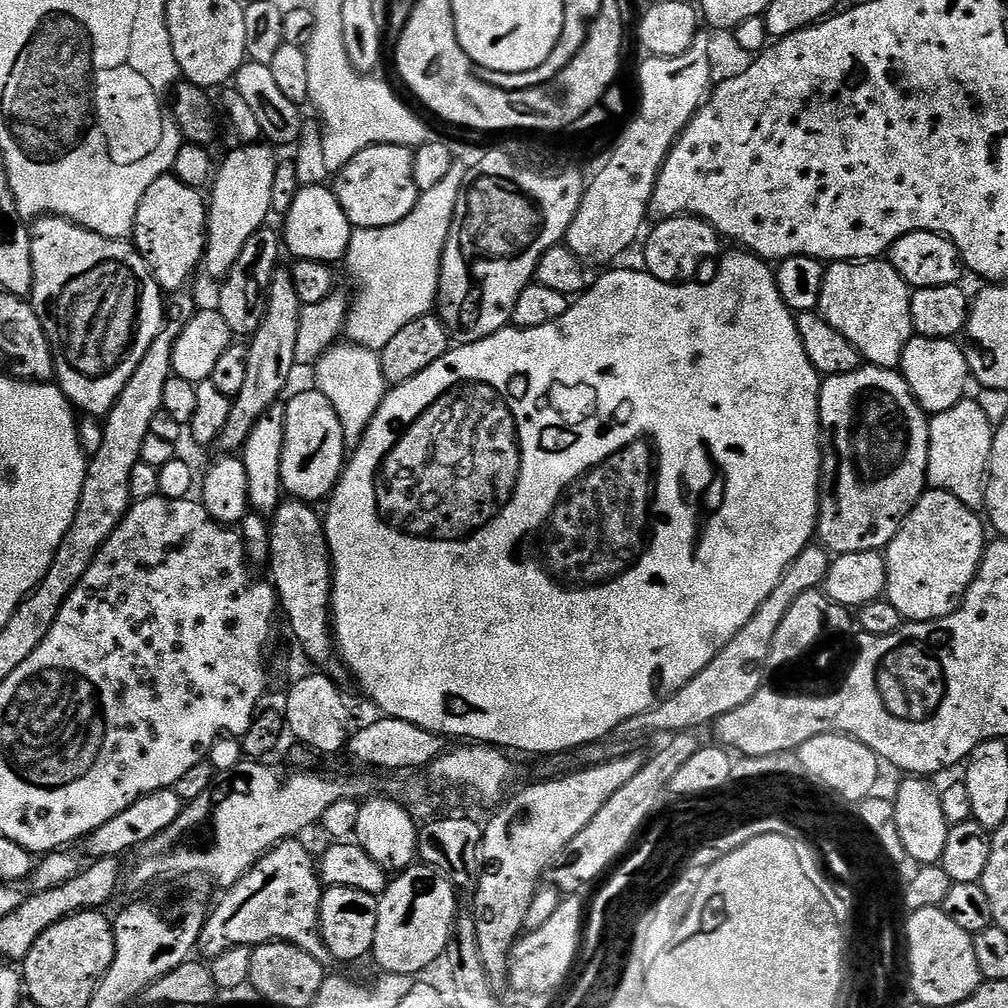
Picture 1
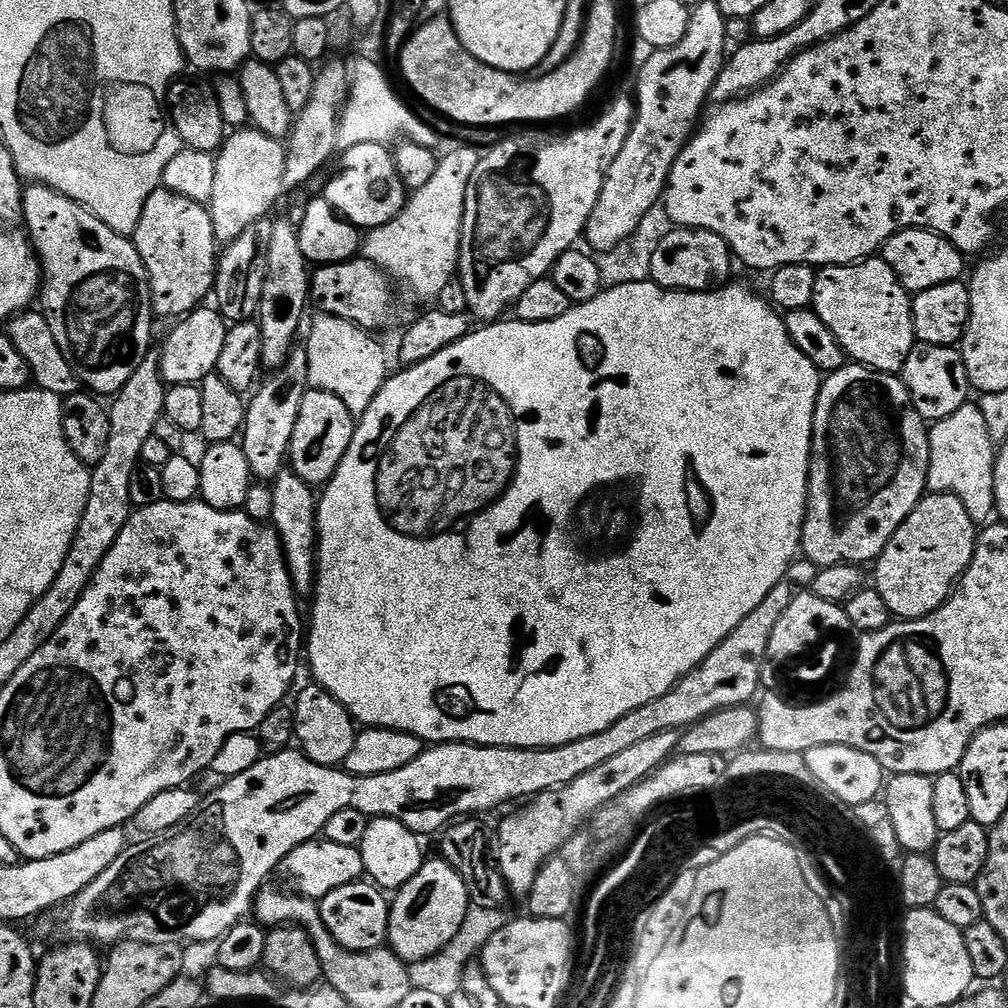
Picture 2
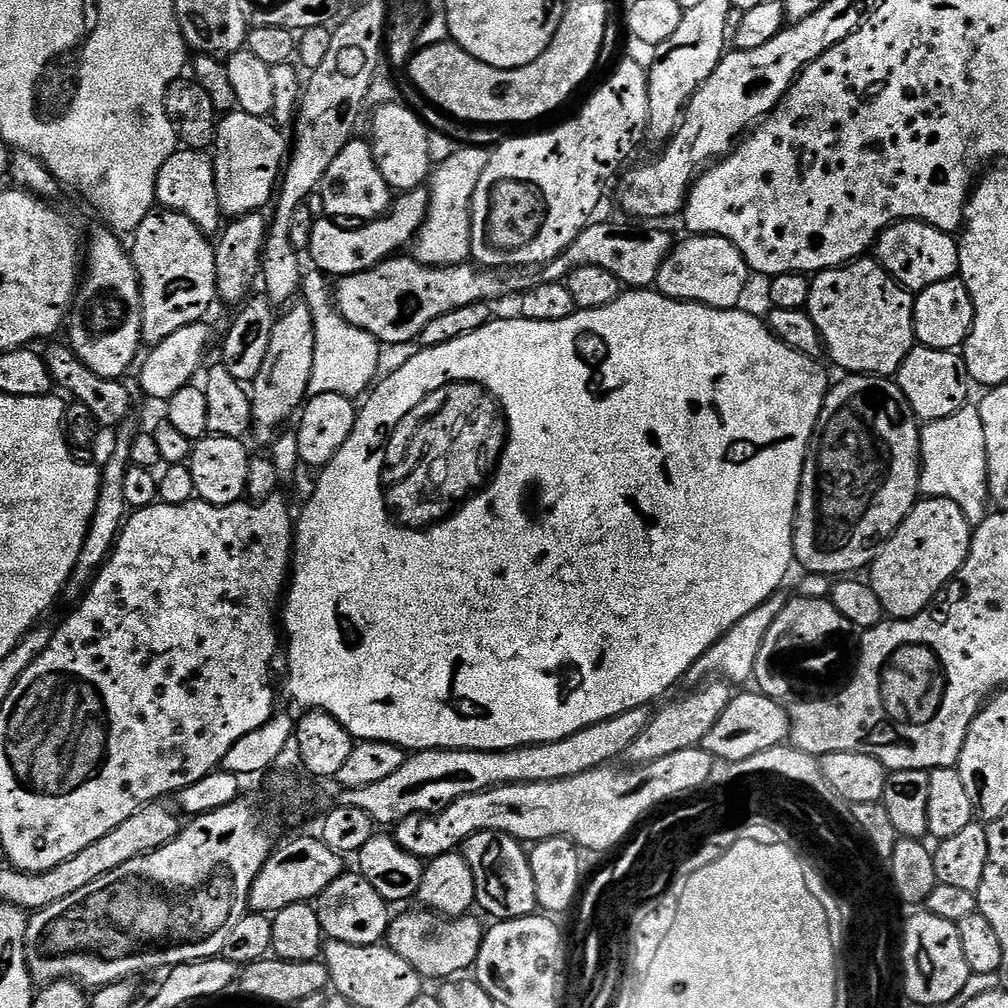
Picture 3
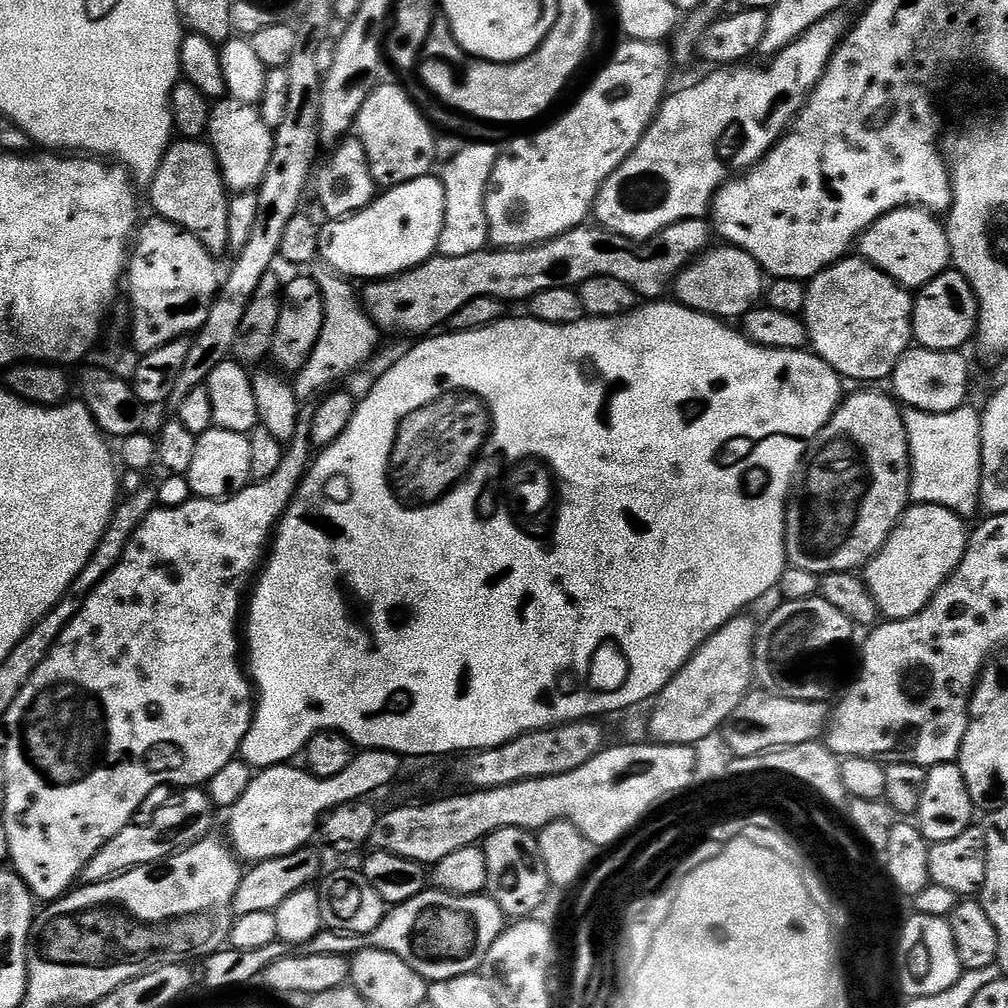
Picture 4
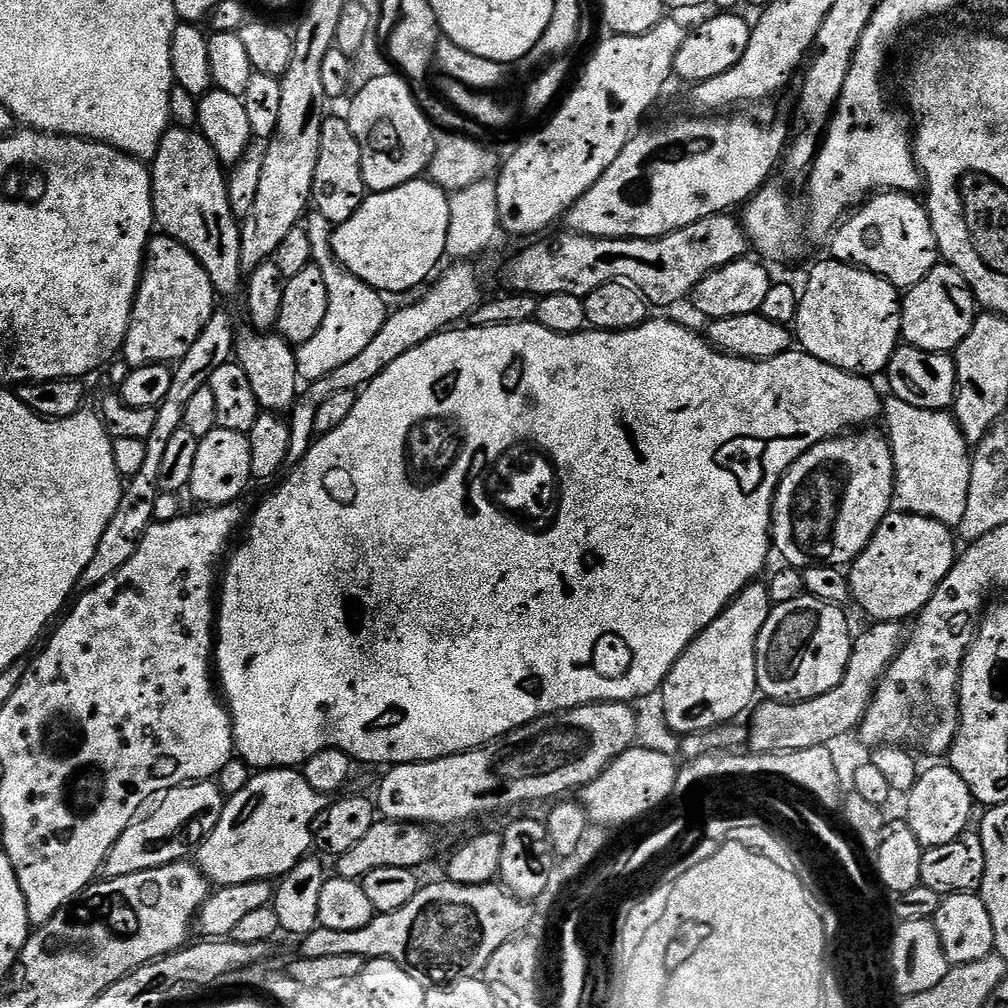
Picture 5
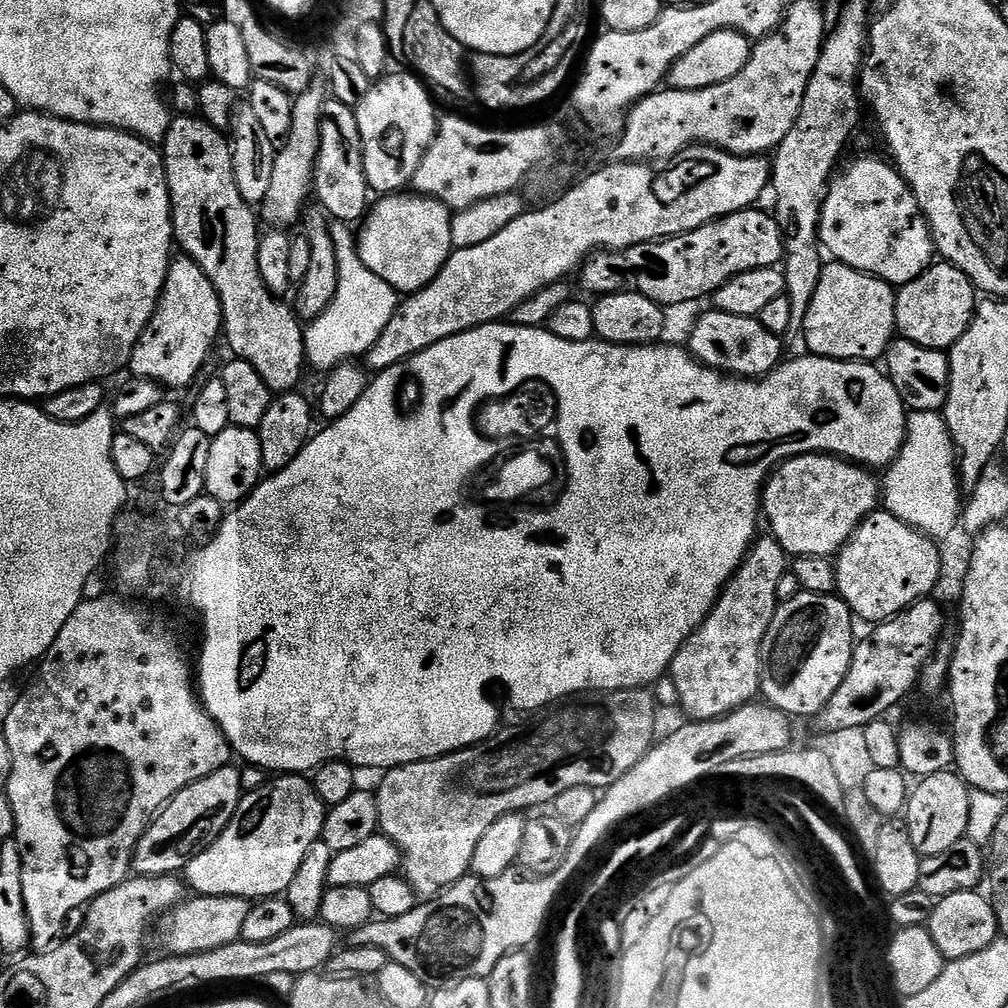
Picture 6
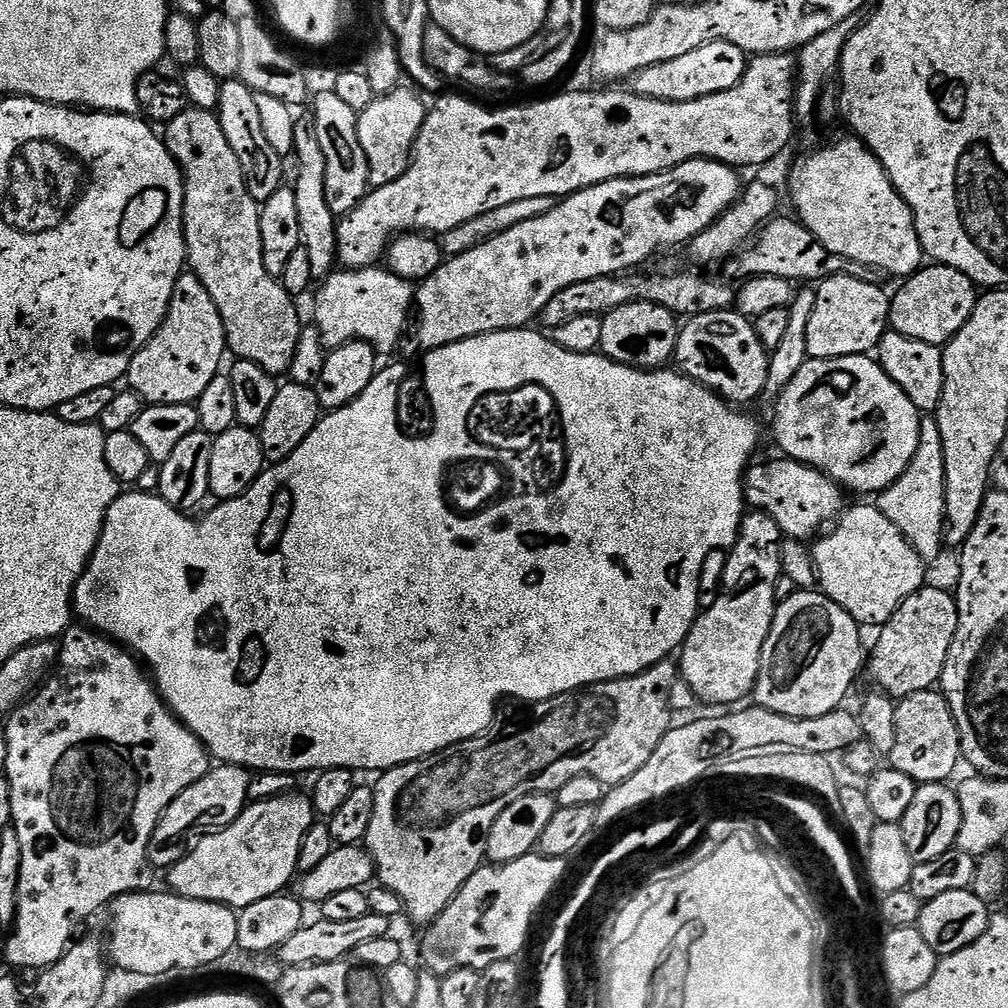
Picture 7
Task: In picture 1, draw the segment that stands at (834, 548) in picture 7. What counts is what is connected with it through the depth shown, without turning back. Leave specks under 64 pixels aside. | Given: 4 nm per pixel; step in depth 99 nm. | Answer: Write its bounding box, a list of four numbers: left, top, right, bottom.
[886,490,985,621]

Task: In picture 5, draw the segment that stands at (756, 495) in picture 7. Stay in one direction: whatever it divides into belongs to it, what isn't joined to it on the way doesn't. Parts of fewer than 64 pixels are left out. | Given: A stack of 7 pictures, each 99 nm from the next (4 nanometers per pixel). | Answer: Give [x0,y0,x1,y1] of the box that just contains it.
[772,430,896,570]

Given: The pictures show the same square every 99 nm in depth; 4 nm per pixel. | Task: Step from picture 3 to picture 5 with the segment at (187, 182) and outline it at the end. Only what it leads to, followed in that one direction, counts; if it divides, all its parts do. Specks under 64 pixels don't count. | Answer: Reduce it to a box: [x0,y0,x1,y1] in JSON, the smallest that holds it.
[150,126,244,297]

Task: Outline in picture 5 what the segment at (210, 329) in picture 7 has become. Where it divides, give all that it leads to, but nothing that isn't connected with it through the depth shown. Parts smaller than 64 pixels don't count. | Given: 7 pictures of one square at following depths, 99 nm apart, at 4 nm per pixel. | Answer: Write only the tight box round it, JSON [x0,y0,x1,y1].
[122,234,218,369]

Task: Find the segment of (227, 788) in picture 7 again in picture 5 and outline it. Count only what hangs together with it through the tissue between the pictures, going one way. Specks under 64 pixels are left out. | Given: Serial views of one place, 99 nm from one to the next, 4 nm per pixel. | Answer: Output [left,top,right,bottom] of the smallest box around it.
[102,782,226,880]

